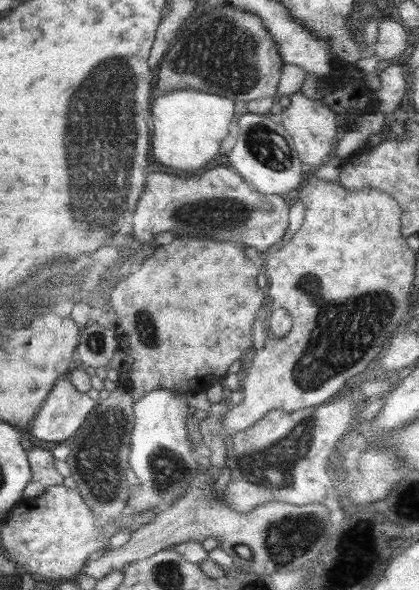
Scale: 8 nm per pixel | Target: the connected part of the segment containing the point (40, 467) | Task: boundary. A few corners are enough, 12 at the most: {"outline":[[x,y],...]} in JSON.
{"outline":[[28,448],[32,478],[24,498],[39,497],[45,488],[62,485],[52,452]]}

